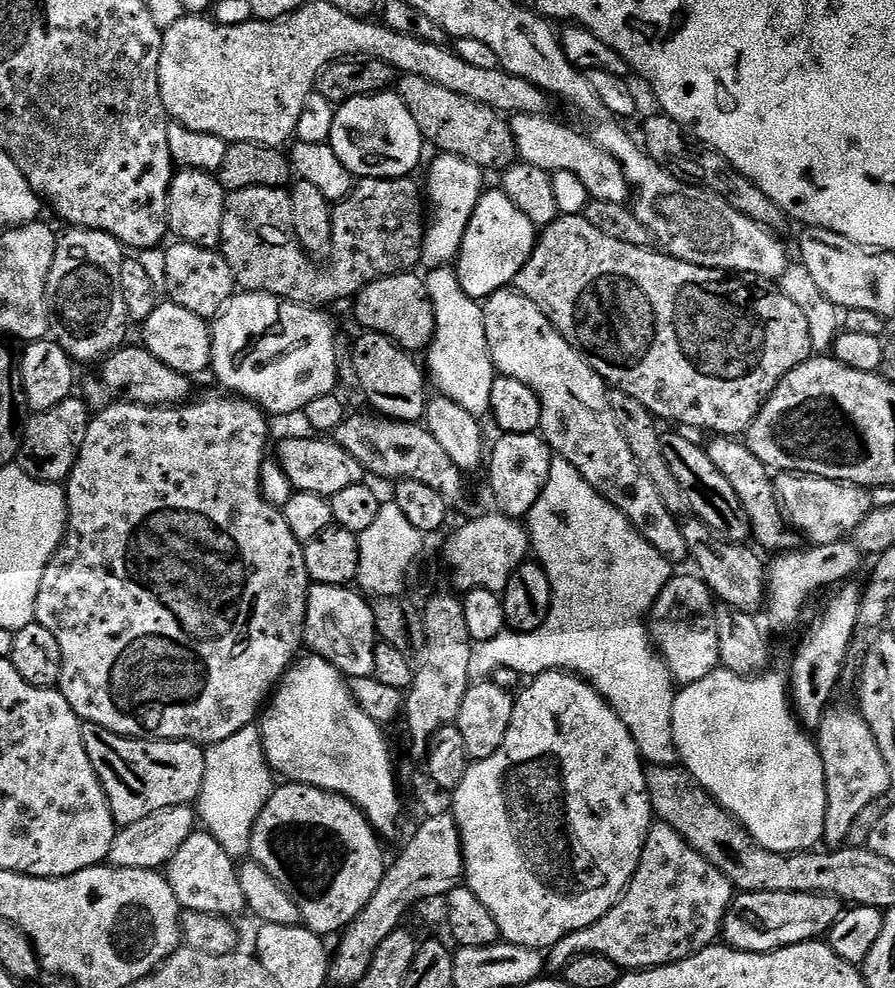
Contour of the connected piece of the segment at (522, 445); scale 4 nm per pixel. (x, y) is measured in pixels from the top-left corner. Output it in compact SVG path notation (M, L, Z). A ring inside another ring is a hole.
M503 433L496 445L491 445L490 459L486 464L488 476L492 479L492 496L501 513L513 518L527 517L529 510L538 502L542 490L546 486L546 478L550 478L550 466L554 459L552 447L543 435Z

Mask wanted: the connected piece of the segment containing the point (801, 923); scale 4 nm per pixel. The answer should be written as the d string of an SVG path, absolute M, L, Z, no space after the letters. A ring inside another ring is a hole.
M740 892L724 915L722 940L727 947L743 952L776 952L791 944L820 940L842 915L841 901L818 894Z

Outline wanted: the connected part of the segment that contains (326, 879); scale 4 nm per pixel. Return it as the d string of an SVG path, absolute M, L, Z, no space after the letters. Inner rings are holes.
M284 782L268 799L262 814L258 814L258 822L252 831L250 856L272 875L286 894L290 894L300 911L303 927L321 938L328 938L331 932L343 933L370 902L374 890L378 890L386 867L384 848L380 843L381 837L372 828L372 823L346 797L309 784Z

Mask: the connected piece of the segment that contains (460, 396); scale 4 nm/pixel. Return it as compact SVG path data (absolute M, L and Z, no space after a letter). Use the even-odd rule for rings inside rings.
M451 267L431 269L427 273L426 283L428 293L432 299L432 305L436 310L436 336L432 339L430 347L427 349L428 356L427 367L430 369L430 376L436 379L436 384L441 393L449 396L454 402L466 410L470 410L472 416L483 417L491 409L490 390L488 386L456 386L460 380L472 380L460 378L458 372L464 372L460 366L468 366L472 360L472 346L482 346L488 348L486 342L486 326L484 325L484 309L477 301L472 300L462 290L460 279L457 278L455 271ZM432 367L432 372L431 368Z

